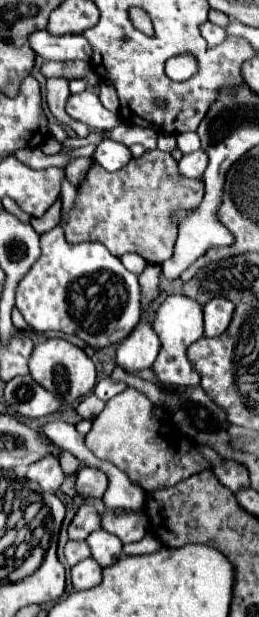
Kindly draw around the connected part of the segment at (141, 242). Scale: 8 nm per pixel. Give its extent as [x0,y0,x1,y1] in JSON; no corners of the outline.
[65,149,205,263]

